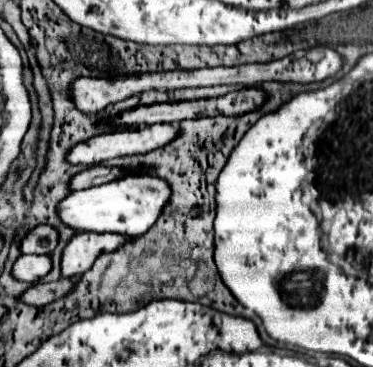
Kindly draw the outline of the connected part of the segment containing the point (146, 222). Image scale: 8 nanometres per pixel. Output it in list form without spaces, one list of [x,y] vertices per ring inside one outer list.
[[[132,175],[124,179],[114,179],[106,185],[70,193],[66,199],[62,199],[62,205],[58,205],[58,217],[74,231],[120,233],[126,237],[138,237],[156,223],[168,199],[170,189],[166,181],[150,175]]]

